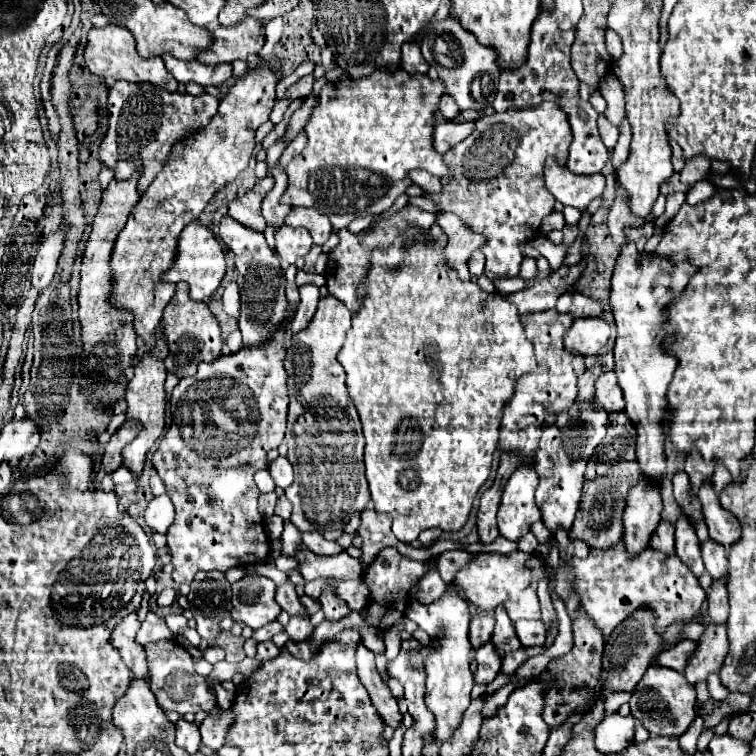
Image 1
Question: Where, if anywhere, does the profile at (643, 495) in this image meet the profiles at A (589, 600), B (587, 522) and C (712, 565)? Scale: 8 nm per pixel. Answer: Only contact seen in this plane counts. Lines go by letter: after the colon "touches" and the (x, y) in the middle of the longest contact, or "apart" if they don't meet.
A: touches (628, 554)
B: touches (625, 507)
C: apart

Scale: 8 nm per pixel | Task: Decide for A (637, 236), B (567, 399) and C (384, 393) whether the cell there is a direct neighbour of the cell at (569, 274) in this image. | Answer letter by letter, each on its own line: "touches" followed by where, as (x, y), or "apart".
A: apart
B: touches (536, 310)
C: touches (512, 303)

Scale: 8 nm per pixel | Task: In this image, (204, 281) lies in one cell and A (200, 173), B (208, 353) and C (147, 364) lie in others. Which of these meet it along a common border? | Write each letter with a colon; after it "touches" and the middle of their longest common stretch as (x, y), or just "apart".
A: touches (173, 255)
B: touches (196, 300)
C: apart

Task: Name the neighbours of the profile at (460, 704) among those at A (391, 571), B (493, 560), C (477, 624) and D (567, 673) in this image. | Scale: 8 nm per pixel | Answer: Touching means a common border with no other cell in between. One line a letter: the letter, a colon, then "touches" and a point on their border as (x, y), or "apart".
A: touches (407, 606)
B: touches (462, 595)
C: touches (468, 634)
D: apart

